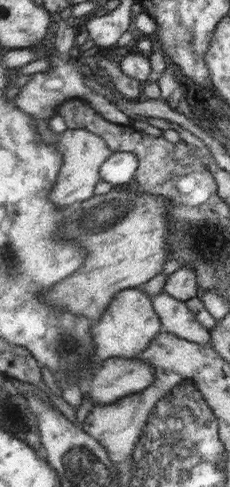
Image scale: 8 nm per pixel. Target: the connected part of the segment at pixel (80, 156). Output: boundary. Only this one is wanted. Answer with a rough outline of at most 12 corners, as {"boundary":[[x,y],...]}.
{"boundary":[[66,128],[54,149],[62,177],[49,200],[70,207],[92,195],[112,151],[98,134]]}

